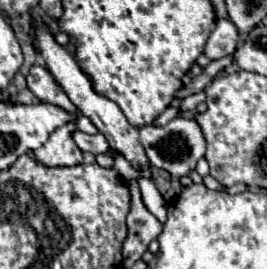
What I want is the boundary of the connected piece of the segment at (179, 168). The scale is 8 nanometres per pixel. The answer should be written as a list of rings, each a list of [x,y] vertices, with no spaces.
[[[177,117],[173,121],[169,121],[163,127],[157,125],[145,125],[139,129],[139,141],[145,149],[145,155],[151,163],[151,167],[155,169],[163,169],[171,175],[171,183],[173,187],[179,187],[179,179],[189,175],[191,171],[195,171],[195,165],[201,157],[205,157],[205,139],[203,139],[203,131],[199,127],[199,123],[195,119],[183,119]]]

